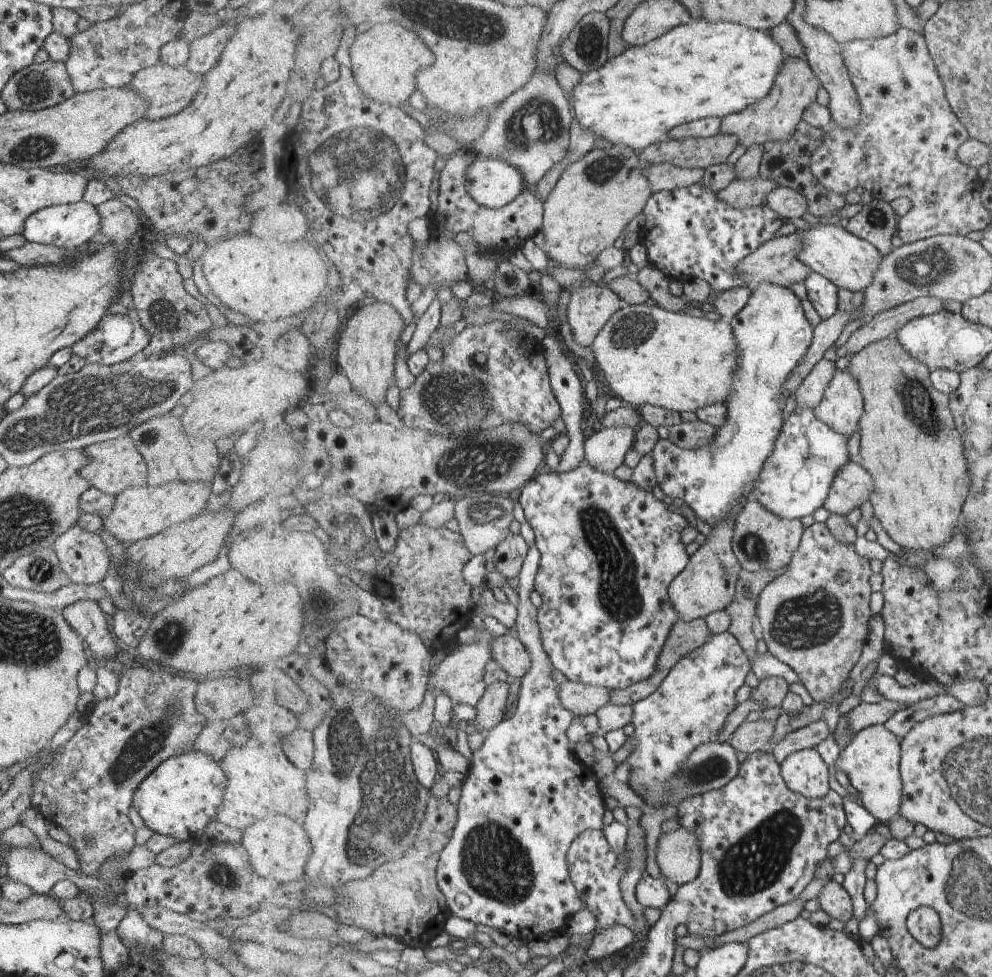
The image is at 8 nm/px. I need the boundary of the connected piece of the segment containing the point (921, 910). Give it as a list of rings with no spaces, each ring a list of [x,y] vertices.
[[[920,906],[910,912],[908,929],[926,947],[935,948],[942,939],[942,918],[932,906]]]

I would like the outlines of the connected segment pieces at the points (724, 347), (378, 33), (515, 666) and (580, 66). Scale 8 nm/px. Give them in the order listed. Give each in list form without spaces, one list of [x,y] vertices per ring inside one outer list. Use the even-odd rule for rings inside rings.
[[[624,304],[619,312],[612,316],[612,319],[603,327],[600,334],[594,340],[591,346],[595,358],[594,369],[606,381],[611,388],[611,395],[619,397],[623,403],[629,404],[634,408],[640,409],[643,405],[655,405],[672,410],[675,413],[694,412],[699,409],[728,402],[730,394],[734,390],[734,378],[741,364],[741,345],[736,339],[736,332],[733,330],[730,320],[720,318],[718,320],[709,320],[709,318],[689,316],[680,312],[670,312],[661,308],[659,305],[647,306],[647,304],[629,305]]]
[[[392,21],[372,24],[367,31],[358,33],[355,44],[349,50],[349,56],[353,68],[351,73],[355,76],[357,86],[370,97],[394,107],[411,98],[418,86],[418,76],[423,68],[435,64],[433,50],[421,40],[419,34],[415,34],[413,29],[405,25]]]
[[[514,630],[495,637],[490,642],[493,660],[497,661],[513,678],[522,679],[531,668],[532,658]]]
[[[593,11],[580,20],[562,46],[563,58],[580,73],[602,67],[608,60],[611,19],[607,13]]]

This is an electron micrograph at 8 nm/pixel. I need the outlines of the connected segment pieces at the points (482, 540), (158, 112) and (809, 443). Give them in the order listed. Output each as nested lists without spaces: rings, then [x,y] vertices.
[[[492,493],[474,494],[456,500],[456,520],[460,533],[473,555],[485,554],[489,548],[497,548],[508,536],[509,524],[513,522],[515,510],[515,496],[495,496]]]
[[[158,63],[152,67],[139,69],[132,76],[129,86],[148,100],[149,110],[145,112],[145,118],[155,120],[155,118],[163,118],[163,116],[169,116],[169,114],[175,114],[175,112],[183,110],[191,102],[193,94],[197,92],[197,88],[201,84],[203,84],[203,76],[191,74],[183,66],[170,67],[169,65]]]
[[[795,409],[784,422],[763,472],[753,490],[753,499],[761,501],[782,519],[799,519],[815,514],[828,499],[837,471],[852,460],[849,437],[825,424],[813,410]]]

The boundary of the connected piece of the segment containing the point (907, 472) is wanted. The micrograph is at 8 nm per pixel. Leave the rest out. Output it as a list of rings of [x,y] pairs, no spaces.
[[[897,336],[880,340],[854,354],[846,368],[859,382],[864,394],[865,410],[860,420],[859,462],[873,477],[870,502],[874,516],[888,536],[903,548],[938,552],[955,535],[956,524],[973,484],[964,438],[957,428],[950,407],[950,396],[939,392],[933,384],[930,369],[907,352]]]

